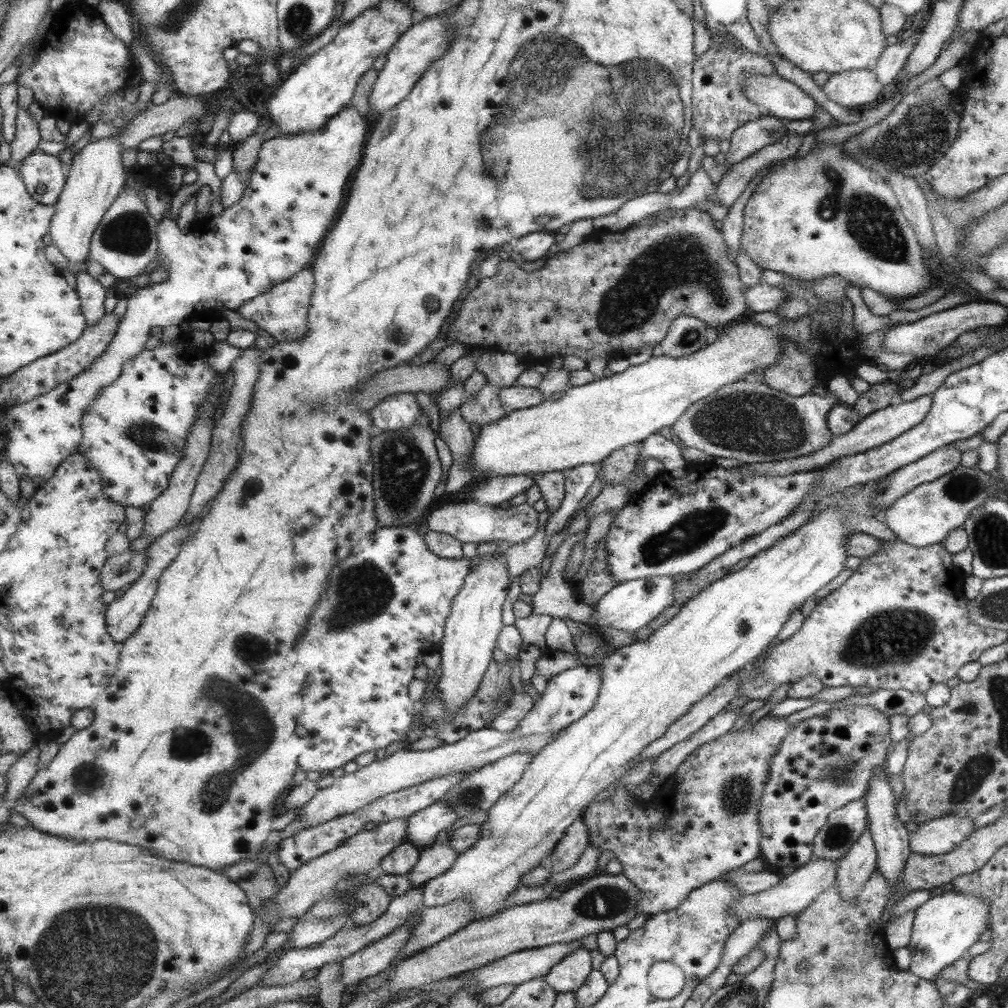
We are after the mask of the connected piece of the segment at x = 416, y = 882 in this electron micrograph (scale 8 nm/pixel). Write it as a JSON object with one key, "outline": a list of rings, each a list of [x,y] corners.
{"outline":[[[436,842],[434,845],[422,851],[416,867],[408,874],[413,887],[422,888],[433,878],[445,874],[457,860],[459,852],[453,850],[448,843],[442,845]]]}

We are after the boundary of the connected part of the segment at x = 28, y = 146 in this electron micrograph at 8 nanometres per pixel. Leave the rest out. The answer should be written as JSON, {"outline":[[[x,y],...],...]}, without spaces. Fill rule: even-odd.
{"outline":[[[20,108],[17,115],[16,139],[11,144],[9,164],[19,170],[25,157],[28,157],[41,142],[40,121],[33,118],[29,109]]]}

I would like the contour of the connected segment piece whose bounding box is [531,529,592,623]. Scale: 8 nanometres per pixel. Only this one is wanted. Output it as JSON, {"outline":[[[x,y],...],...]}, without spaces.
{"outline":[[[587,529],[566,537],[551,556],[552,565],[541,577],[537,592],[531,596],[533,615],[546,614],[551,618],[570,618],[573,622],[585,623],[592,608],[572,593],[572,587],[562,573],[571,549],[584,540]]]}

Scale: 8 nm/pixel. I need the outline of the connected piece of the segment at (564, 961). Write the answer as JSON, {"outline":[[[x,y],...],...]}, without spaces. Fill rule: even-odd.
{"outline":[[[579,948],[561,958],[557,965],[551,966],[549,973],[542,979],[556,993],[567,991],[574,993],[591,973],[591,953],[585,948]]]}

